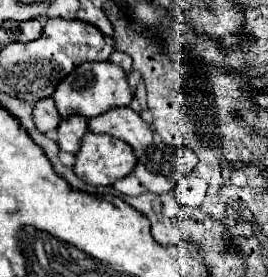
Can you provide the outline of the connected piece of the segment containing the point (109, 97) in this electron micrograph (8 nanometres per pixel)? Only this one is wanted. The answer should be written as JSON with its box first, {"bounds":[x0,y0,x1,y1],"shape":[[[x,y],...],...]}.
{"bounds":[53,61,133,119],"shape":[[[97,61],[81,63],[65,79],[61,79],[57,89],[53,91],[53,101],[55,101],[61,117],[83,115],[83,117],[91,119],[111,107],[125,107],[131,103],[131,99],[133,99],[133,91],[127,85],[123,69],[109,61],[107,63],[97,63]]]}

